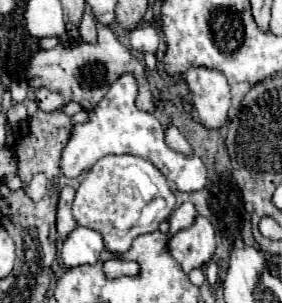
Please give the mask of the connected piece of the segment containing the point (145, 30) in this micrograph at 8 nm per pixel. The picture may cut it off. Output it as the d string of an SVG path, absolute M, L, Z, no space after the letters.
M145 24L145 26L131 30L131 48L139 52L139 56L143 56L145 52L157 54L159 40L161 40L159 30L153 24Z

